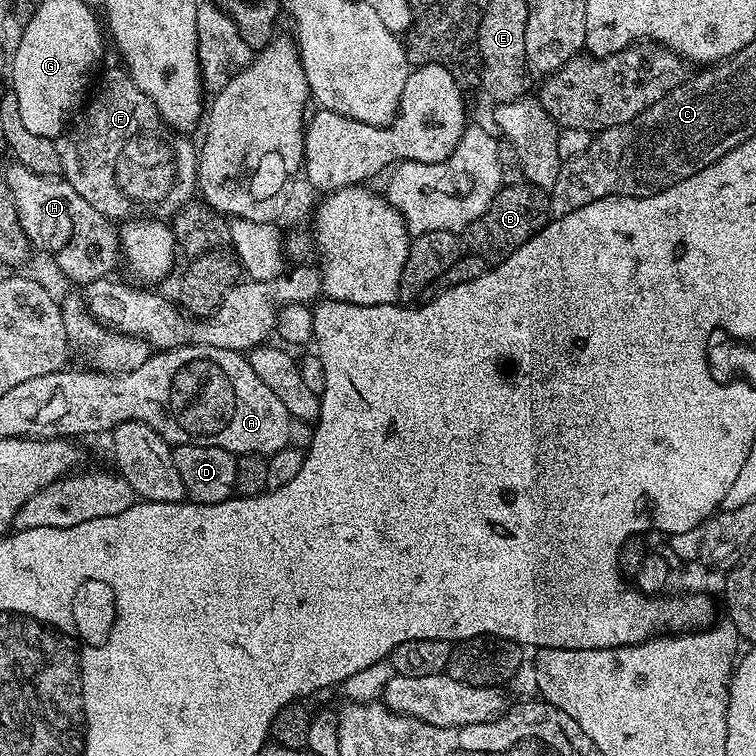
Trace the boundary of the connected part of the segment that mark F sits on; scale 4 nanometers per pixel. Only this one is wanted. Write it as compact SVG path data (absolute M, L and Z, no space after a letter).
M123 67L110 69L101 78L100 89L94 92L75 123L56 140L63 179L68 180L70 186L74 186L74 190L78 190L78 194L82 194L82 198L86 198L86 202L90 202L90 206L98 210L98 214L107 216L113 222L133 218L167 221L197 195L197 145L192 145L188 141L191 139L184 134L173 135L172 144L168 141L168 125L164 123L150 98L146 98L142 90L134 86Z

